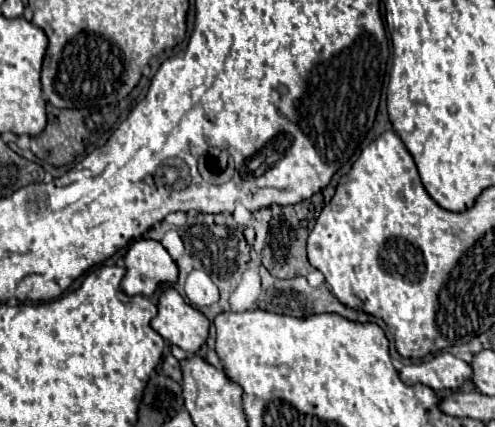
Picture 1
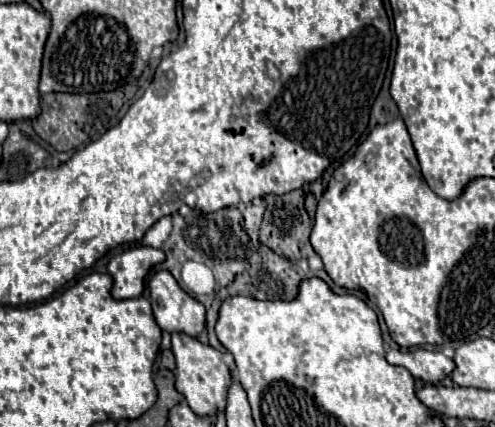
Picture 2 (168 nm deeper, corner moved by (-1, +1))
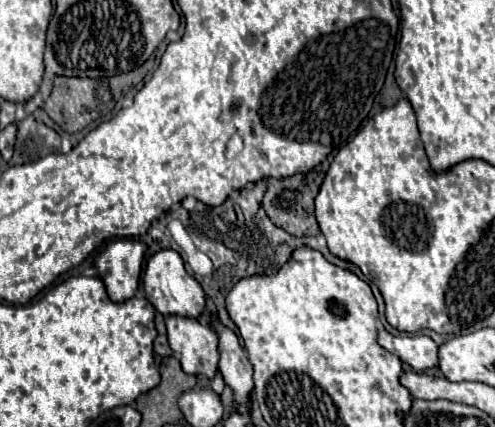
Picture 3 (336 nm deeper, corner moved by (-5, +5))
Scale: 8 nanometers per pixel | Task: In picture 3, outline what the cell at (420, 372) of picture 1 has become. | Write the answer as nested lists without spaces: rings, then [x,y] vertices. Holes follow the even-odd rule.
[[[385,328],[379,330],[377,342],[401,358],[401,362],[409,364],[415,372],[423,372],[427,368],[437,366],[437,344],[425,334],[413,336],[393,336]]]

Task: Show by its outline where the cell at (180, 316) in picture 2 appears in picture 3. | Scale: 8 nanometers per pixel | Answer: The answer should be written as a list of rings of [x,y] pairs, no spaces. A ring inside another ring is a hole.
[[[171,248],[159,250],[149,258],[145,276],[143,276],[143,290],[145,290],[145,298],[163,316],[179,314],[179,316],[197,318],[205,310],[205,292],[201,288],[201,284],[185,270],[185,262],[183,262],[181,254]]]

